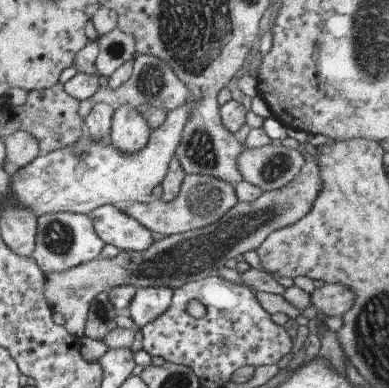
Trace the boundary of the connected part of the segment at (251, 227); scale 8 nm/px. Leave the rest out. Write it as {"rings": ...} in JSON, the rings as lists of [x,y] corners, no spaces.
{"rings":[[[307,161],[301,167],[301,170],[295,178],[284,187],[277,190],[262,192],[257,199],[251,203],[237,202],[220,219],[207,226],[188,230],[181,234],[172,234],[171,236],[156,237],[154,243],[144,251],[129,252],[120,251],[112,259],[96,258],[76,267],[68,268],[61,272],[52,272],[44,277],[42,295],[45,302],[50,306],[50,310],[61,314],[65,319],[64,329],[77,340],[84,336],[84,324],[91,301],[101,293],[108,293],[113,287],[129,285],[135,290],[143,287],[167,287],[171,291],[182,287],[185,283],[195,282],[209,275],[214,274],[220,268],[226,265],[229,259],[240,259],[245,252],[257,250],[259,245],[273,232],[283,227],[292,225],[295,221],[303,218],[311,207],[313,201],[317,198],[322,182],[320,179],[320,168],[318,163]]]}

